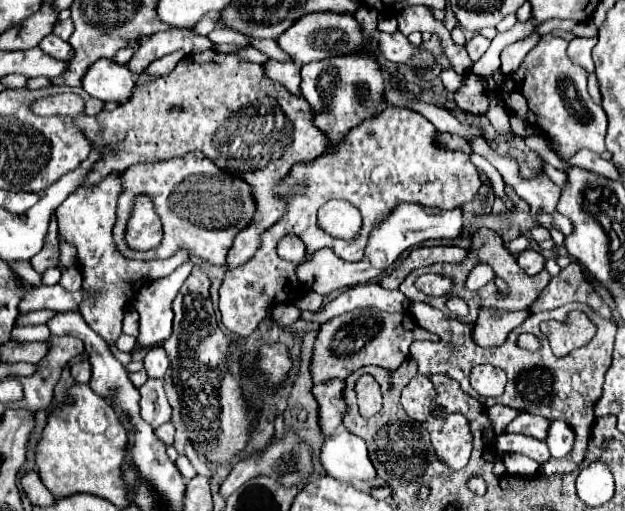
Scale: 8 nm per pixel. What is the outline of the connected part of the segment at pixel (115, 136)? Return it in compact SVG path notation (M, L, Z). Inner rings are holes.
M213 49L193 55L193 57L183 57L175 69L167 75L151 83L147 89L137 89L133 97L117 107L115 111L101 111L99 115L87 115L85 113L85 103L77 93L63 93L63 95L47 95L43 99L35 99L29 105L31 113L39 117L71 117L75 127L83 131L83 135L91 141L93 149L107 149L107 157L99 159L89 175L85 177L87 185L81 183L81 187L95 187L107 177L109 173L121 173L131 165L137 163L155 163L155 161L167 161L173 157L183 157L191 151L201 151L211 163L215 163L221 171L227 171L231 175L237 175L241 181L245 181L253 189L253 199L255 199L255 209L257 209L257 219L251 221L243 231L239 231L233 239L233 247L227 253L225 267L235 269L249 261L253 253L257 251L259 245L259 233L261 229L267 229L281 217L281 201L275 201L273 197L273 185L285 177L289 171L289 165L297 161L309 161L313 157L319 157L327 145L329 137L325 131L321 131L313 121L317 117L317 111L309 109L309 105L303 99L293 97L287 93L281 85L273 85L271 81L265 81L261 73L261 65L249 63L241 57L227 55L227 53L217 53Z

